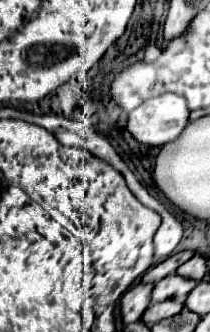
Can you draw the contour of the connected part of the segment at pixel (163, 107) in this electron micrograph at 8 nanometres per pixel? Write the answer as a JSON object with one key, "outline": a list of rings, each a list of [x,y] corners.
{"outline":[[[164,93],[160,97],[150,97],[140,107],[136,107],[128,115],[126,129],[140,145],[158,147],[182,133],[188,115],[190,111],[184,97]]]}

